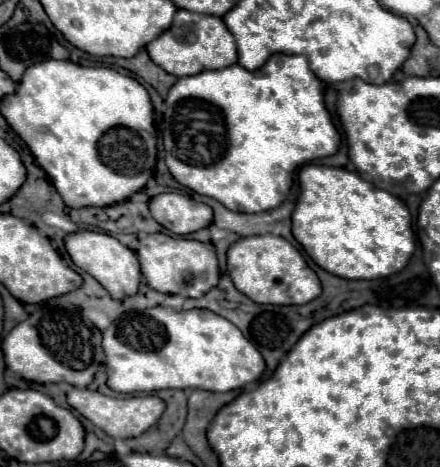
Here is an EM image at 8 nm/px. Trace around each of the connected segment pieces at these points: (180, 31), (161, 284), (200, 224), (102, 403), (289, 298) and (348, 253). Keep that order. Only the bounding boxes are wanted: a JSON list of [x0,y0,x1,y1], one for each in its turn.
[[145,9,237,77],[137,233,219,297],[149,193,213,235],[67,389,165,439],[227,235,321,305],[291,163,415,279]]

